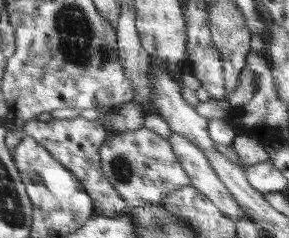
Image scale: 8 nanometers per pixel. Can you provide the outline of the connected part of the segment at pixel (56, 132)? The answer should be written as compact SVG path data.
M82 116L74 119L56 118L52 121L32 119L32 121L24 123L20 136L34 138L44 150L52 155L52 158L80 179L80 182L84 185L84 190L94 201L94 214L116 217L125 210L126 201L108 182L108 178L106 178L102 166L100 166L99 147L106 141L106 128L100 122L92 122Z

